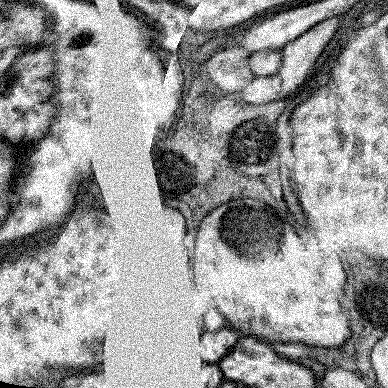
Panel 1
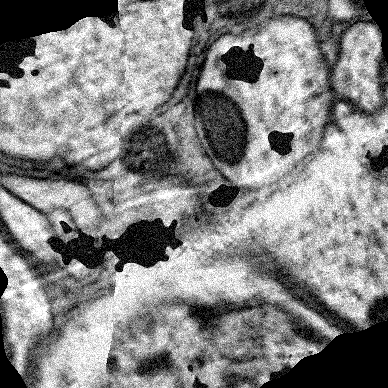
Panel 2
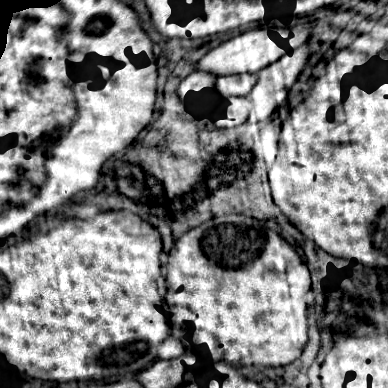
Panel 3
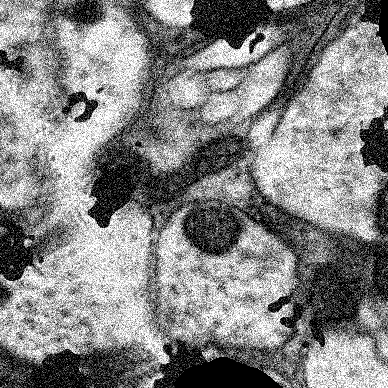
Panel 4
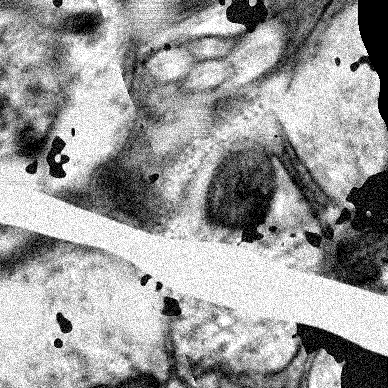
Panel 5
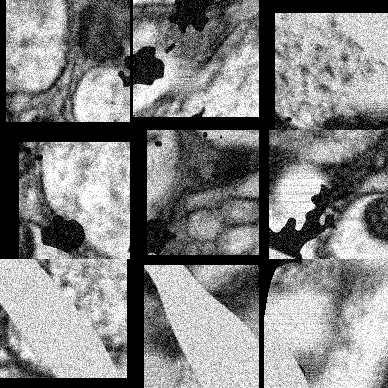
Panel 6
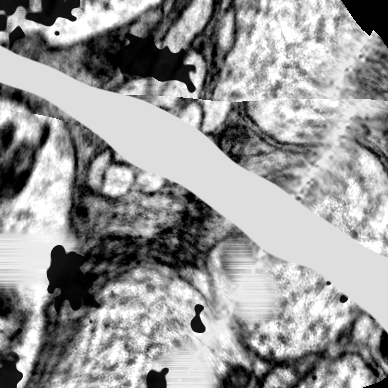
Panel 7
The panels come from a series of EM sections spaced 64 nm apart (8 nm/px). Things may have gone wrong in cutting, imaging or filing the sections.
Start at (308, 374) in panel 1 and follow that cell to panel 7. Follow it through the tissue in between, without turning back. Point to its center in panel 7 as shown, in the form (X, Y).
(349, 379)

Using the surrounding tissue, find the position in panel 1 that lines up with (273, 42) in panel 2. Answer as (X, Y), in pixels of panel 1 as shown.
(326, 312)

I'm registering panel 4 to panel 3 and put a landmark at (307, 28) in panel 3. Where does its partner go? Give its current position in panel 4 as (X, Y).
(299, 21)

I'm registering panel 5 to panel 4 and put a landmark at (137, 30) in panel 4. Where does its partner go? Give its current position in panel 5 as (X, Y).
(125, 2)

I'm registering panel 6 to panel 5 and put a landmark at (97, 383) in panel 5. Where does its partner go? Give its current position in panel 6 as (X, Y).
(340, 115)

